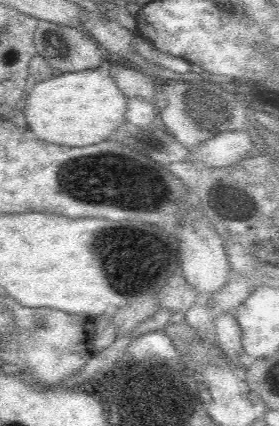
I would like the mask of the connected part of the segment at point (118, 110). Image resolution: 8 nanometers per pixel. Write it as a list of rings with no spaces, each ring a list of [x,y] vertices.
[[[112,66],[110,70],[112,74],[100,68],[84,70],[84,72],[66,72],[62,76],[36,84],[24,104],[24,116],[26,116],[28,128],[40,140],[46,140],[52,144],[64,142],[70,148],[86,148],[102,140],[110,140],[110,136],[114,136],[114,130],[126,122],[130,98],[146,98],[148,102],[154,102],[156,98],[160,98],[156,96],[154,82],[150,78],[156,74],[150,74],[142,66],[136,66],[136,68],[138,70]]]

